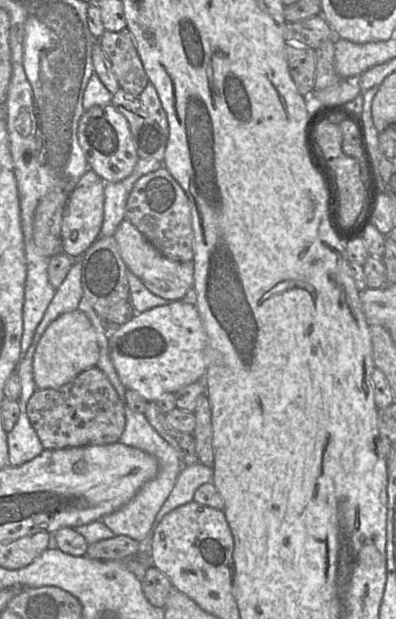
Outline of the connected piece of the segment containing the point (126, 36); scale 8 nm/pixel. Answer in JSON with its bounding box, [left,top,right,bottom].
[99,28,149,97]

